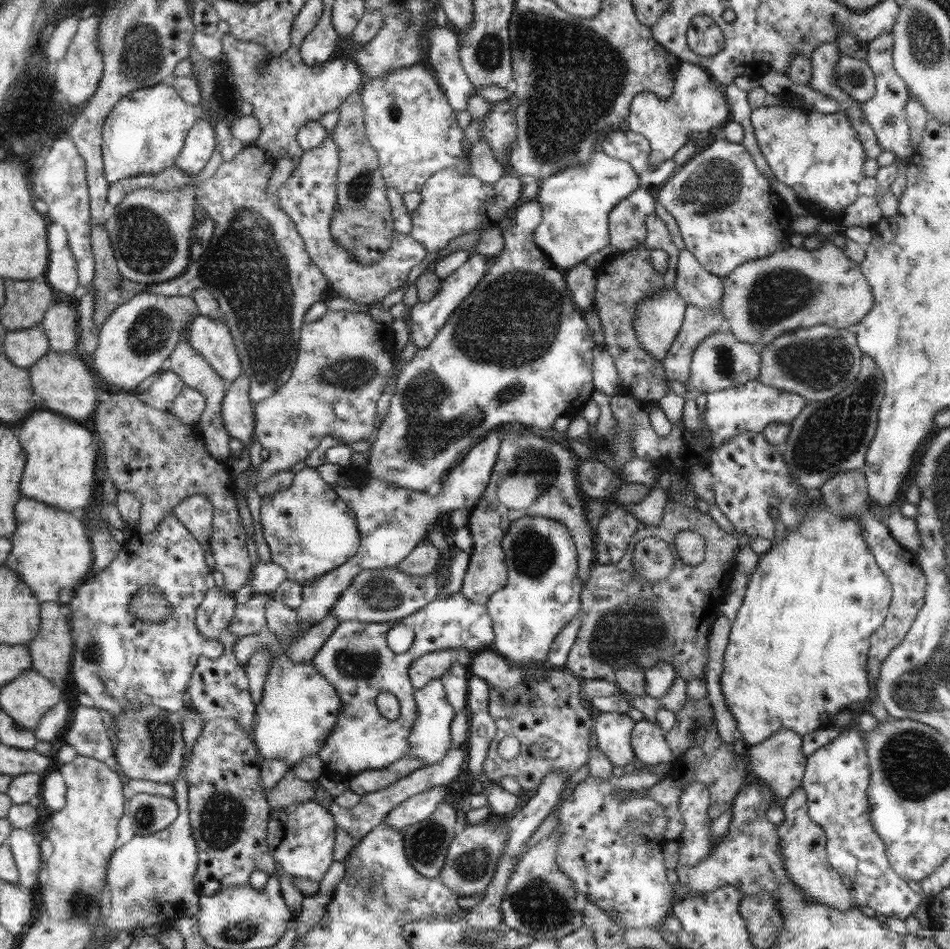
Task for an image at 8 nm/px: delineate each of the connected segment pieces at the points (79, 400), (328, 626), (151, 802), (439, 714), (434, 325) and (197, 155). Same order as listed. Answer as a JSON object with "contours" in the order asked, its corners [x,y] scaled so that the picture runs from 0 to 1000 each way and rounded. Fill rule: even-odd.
{"contours":[[[[53,368],[46,375],[41,377],[38,384],[29,389],[29,392],[35,414],[38,416],[38,420],[48,428],[49,432],[65,436],[68,439],[78,442],[80,445],[84,445],[88,440],[97,440],[103,425],[101,421],[102,411],[99,398],[97,398],[96,386],[88,376],[85,374],[78,375],[76,371],[66,372]]],[[[345,647],[336,656],[328,659],[319,669],[299,683],[305,695],[324,698],[339,683],[342,674],[352,666],[357,653]]],[[[136,836],[133,859],[139,865],[141,879],[156,880],[181,869],[188,858],[183,842],[160,836]]],[[[455,715],[444,725],[437,726],[436,736],[441,753],[428,778],[433,786],[433,795],[431,797],[448,801],[447,807],[453,807],[461,803],[472,792],[472,789],[477,786],[474,768],[479,748],[472,740],[463,715]]],[[[499,266],[481,285],[476,289],[463,294],[462,307],[457,314],[451,318],[441,317],[435,325],[429,327],[429,348],[431,353],[434,355],[434,360],[440,367],[448,367],[457,357],[465,345],[469,342],[469,337],[474,335],[476,329],[484,323],[486,317],[495,311],[501,303],[501,300],[512,291],[513,282],[518,273],[509,269],[507,266]]],[[[208,125],[196,142],[194,154],[184,174],[197,184],[206,185],[217,175],[228,155],[225,131],[218,125]]]]}

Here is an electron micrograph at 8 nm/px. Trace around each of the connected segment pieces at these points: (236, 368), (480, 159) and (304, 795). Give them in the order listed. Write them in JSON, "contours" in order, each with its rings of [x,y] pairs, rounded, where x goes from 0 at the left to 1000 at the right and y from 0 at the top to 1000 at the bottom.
{"contours":[[[[208,332],[199,341],[198,361],[240,405],[255,394],[252,375],[242,350],[232,336]]],[[[501,149],[494,160],[496,182],[507,192],[518,194],[529,184],[529,175],[512,149]]],[[[303,811],[293,827],[280,837],[284,854],[320,846],[329,841],[332,841],[332,834],[326,828],[326,824],[316,822],[306,811]]]]}

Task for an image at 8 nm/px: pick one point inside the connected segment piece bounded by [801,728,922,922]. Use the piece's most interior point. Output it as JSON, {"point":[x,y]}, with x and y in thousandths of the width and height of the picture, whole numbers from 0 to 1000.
{"point":[880,821]}

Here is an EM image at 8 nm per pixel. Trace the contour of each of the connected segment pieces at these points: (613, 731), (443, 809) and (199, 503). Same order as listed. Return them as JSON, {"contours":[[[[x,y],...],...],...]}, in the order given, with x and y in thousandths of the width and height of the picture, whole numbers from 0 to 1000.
{"contours":[[[[629,750],[626,752],[625,773],[628,787],[646,807],[659,807],[668,801],[664,773],[669,759],[659,751]]],[[[464,846],[449,864],[438,866],[424,875],[425,899],[427,899],[427,905],[429,905],[432,913],[451,925],[462,923],[467,906],[469,906],[469,900],[472,900],[472,894],[478,885],[478,877],[480,877],[478,871],[481,862],[482,854],[475,848]]],[[[204,522],[188,529],[181,538],[211,572],[217,585],[224,565],[224,531],[215,522]]]]}

